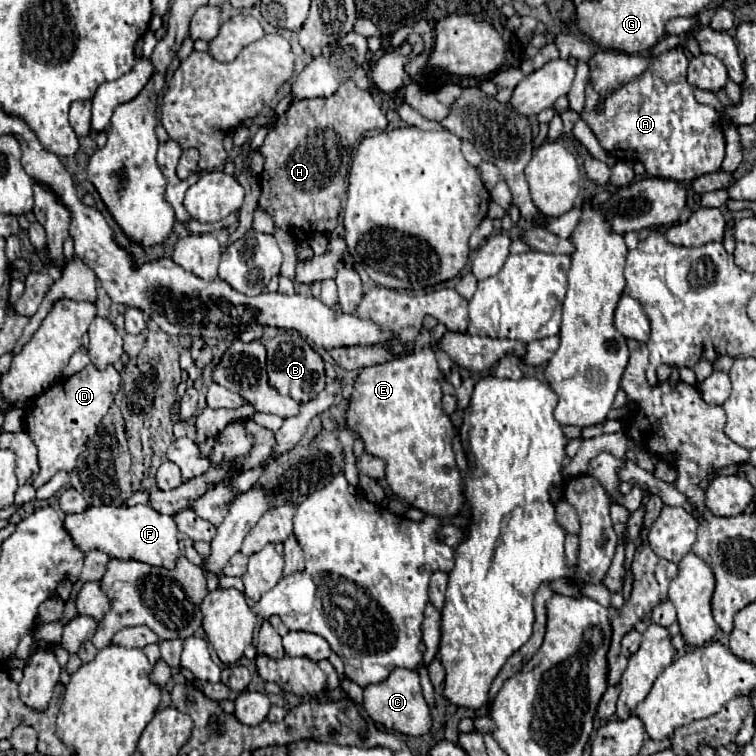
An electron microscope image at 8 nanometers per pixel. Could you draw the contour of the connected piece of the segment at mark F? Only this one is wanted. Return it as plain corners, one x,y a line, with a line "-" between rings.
99,506
89,508
83,514
69,514
65,518
65,528
75,540
75,546
81,552
101,550
111,558
123,560
139,560
151,566
175,568
179,558
179,544
177,544
177,526
171,516
159,514
149,506

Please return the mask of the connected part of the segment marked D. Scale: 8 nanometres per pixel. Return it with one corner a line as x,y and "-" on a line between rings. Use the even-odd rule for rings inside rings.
87,364
79,374
53,384
47,392
37,396
25,410
25,432
31,436
39,450
39,474
33,482
35,488
49,482
59,470
71,472
79,454
89,438
95,436
101,418
107,414
117,390
121,386
119,372
113,366
97,370

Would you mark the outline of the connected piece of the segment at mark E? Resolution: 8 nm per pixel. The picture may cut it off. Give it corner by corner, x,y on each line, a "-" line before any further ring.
431,348
359,370
347,424
363,438
365,452
387,462
389,488
431,516
455,516
463,504
461,474
451,448
453,424
441,410
441,374

